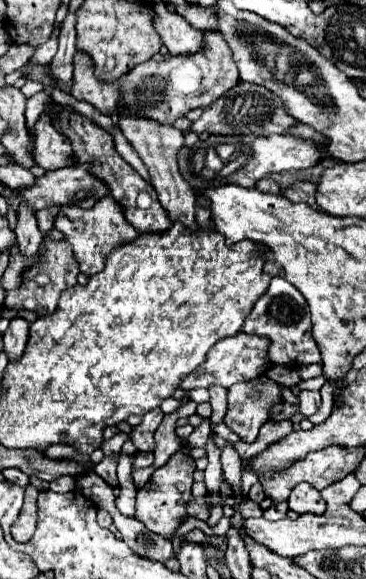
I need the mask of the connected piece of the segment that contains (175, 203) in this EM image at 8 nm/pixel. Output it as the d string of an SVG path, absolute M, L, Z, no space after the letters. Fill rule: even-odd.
M122 116L118 126L120 126L122 134L126 136L126 140L132 144L132 148L142 158L142 162L146 164L146 168L150 172L150 182L154 184L154 188L158 192L160 204L164 206L164 210L168 210L168 216L172 216L174 220L180 220L188 228L196 228L198 226L194 220L196 194L188 186L188 182L184 182L184 178L180 178L180 172L176 166L176 150L180 144L184 144L184 134L174 126L158 124L158 122L152 122L146 118L132 118L132 116Z

